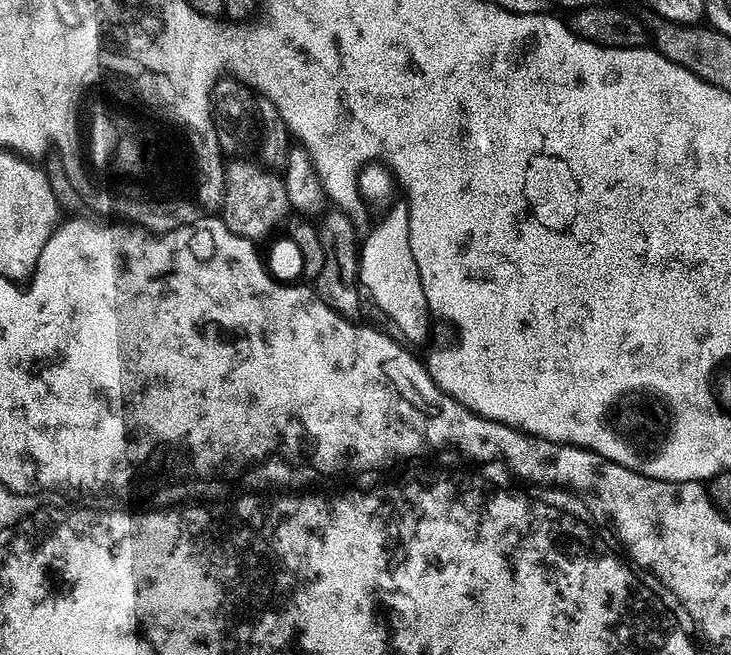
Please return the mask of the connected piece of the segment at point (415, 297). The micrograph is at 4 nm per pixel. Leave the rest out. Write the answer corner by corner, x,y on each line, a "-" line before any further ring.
397,201
384,215
386,216
369,232
360,246
361,287
367,295
369,292
375,304
398,328
397,333
403,339
420,342
428,334
430,313
418,275
417,262
414,261
408,205
405,201

